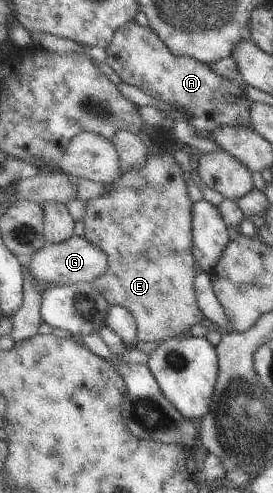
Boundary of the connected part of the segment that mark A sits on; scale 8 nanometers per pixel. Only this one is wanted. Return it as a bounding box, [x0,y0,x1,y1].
[105,19,251,139]

